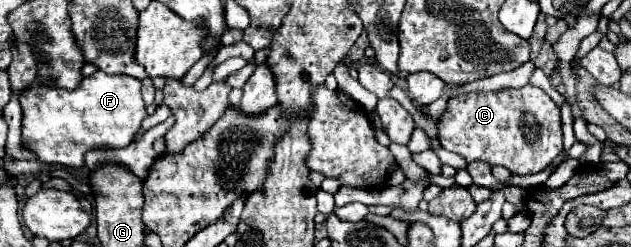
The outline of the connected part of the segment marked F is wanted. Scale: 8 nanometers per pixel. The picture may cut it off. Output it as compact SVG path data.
M95 72L81 82L77 92L65 92L61 88L31 86L21 94L23 108L23 144L37 154L37 160L49 164L61 164L65 168L83 168L83 156L97 148L125 148L131 144L135 132L145 120L145 104L141 100L141 82L131 76L109 76L105 72Z

